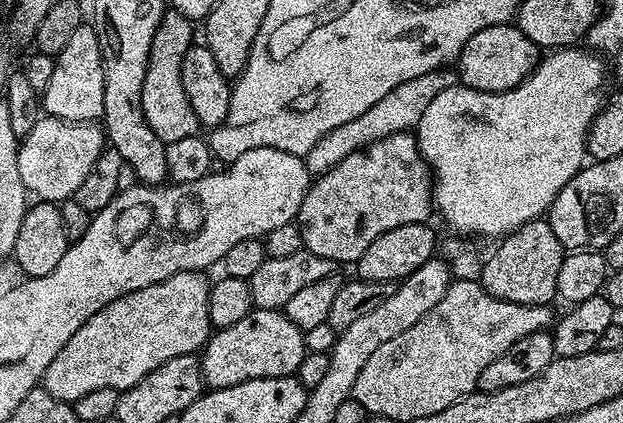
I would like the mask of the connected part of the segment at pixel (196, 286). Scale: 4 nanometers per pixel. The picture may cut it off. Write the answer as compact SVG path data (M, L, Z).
M184 271L175 273L175 277L167 277L167 281L159 281L155 285L147 285L147 289L139 289L119 297L108 303L95 317L91 317L81 326L79 333L55 353L55 361L47 365L47 373L43 380L43 390L51 393L59 401L72 405L94 389L115 389L118 393L126 391L131 385L143 381L147 373L159 369L163 361L171 361L171 357L183 357L200 352L209 341L211 324L207 317L207 297L211 286L205 271Z

